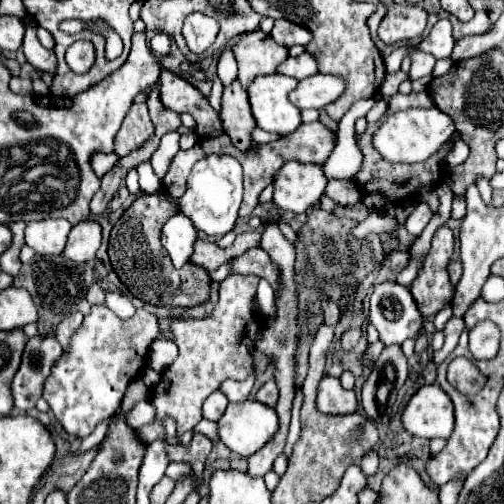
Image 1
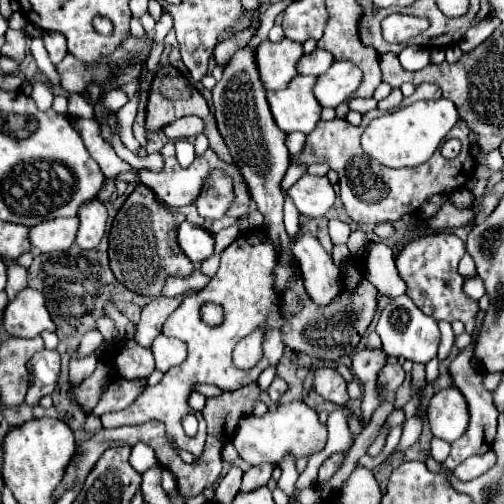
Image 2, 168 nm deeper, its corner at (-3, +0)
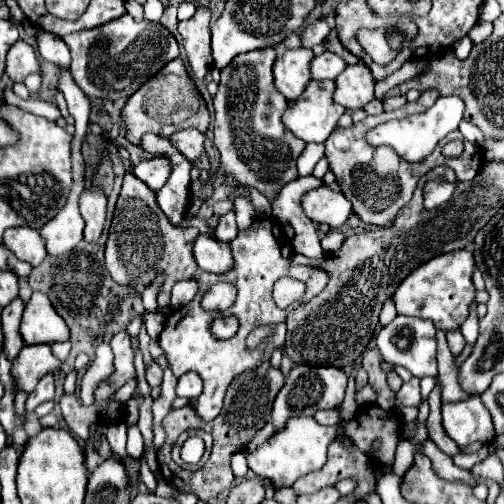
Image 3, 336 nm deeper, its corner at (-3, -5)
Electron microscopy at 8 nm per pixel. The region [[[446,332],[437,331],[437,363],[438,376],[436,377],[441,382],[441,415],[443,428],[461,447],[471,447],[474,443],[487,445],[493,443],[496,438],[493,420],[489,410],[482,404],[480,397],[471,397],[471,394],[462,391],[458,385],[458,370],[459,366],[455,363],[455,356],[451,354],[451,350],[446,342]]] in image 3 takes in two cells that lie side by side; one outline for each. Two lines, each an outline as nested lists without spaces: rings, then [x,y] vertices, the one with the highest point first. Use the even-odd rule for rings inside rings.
[[[437,331],[437,363],[438,376],[441,382],[441,401],[443,404],[460,402],[471,397],[471,394],[462,391],[458,385],[459,366],[455,363],[455,356],[451,354],[451,350],[446,342],[446,332]]]
[[[470,397],[460,402],[441,406],[443,428],[461,447],[471,447],[474,443],[487,445],[496,438],[493,420],[480,397]]]

